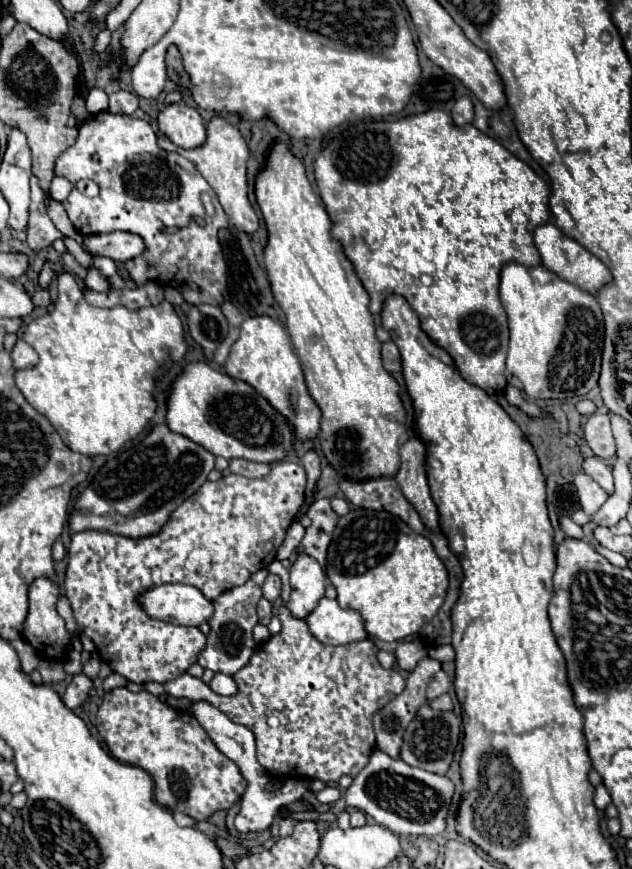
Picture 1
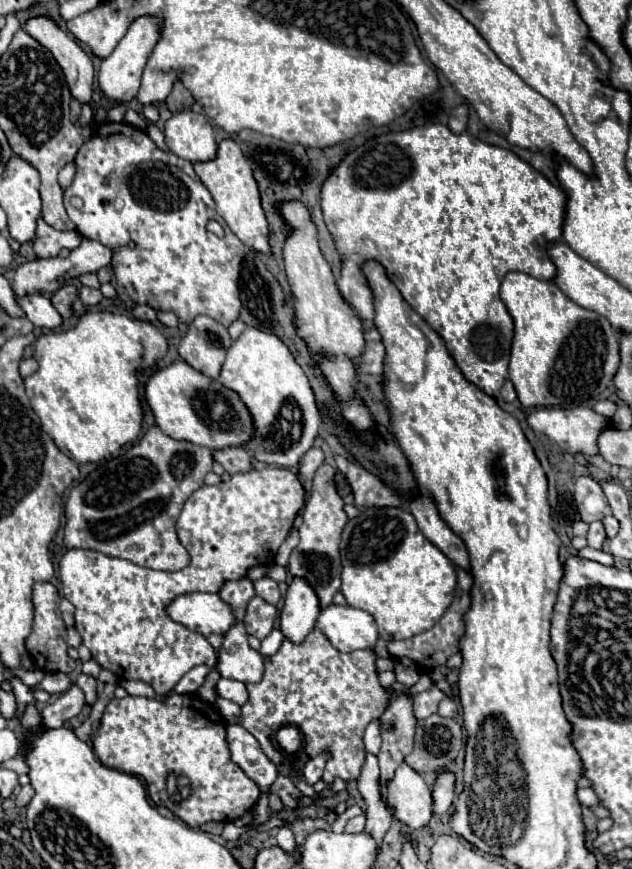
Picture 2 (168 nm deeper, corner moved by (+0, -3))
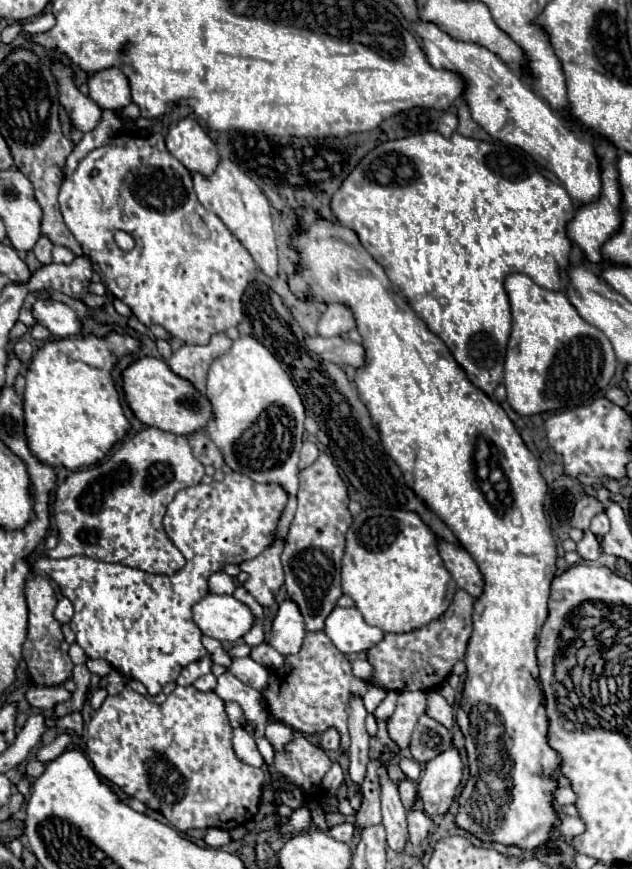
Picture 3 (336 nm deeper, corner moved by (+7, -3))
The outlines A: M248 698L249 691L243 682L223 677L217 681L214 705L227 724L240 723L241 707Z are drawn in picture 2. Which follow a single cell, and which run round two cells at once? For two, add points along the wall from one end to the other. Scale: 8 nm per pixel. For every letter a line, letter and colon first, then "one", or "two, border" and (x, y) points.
A: two, border (216, 695), (218, 694), (241, 705)

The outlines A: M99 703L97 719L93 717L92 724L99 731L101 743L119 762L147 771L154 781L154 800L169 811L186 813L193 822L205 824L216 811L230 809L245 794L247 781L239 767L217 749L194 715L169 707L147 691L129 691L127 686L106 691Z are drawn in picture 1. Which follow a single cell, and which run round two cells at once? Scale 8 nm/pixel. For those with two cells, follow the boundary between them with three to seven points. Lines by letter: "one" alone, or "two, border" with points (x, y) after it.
A: one

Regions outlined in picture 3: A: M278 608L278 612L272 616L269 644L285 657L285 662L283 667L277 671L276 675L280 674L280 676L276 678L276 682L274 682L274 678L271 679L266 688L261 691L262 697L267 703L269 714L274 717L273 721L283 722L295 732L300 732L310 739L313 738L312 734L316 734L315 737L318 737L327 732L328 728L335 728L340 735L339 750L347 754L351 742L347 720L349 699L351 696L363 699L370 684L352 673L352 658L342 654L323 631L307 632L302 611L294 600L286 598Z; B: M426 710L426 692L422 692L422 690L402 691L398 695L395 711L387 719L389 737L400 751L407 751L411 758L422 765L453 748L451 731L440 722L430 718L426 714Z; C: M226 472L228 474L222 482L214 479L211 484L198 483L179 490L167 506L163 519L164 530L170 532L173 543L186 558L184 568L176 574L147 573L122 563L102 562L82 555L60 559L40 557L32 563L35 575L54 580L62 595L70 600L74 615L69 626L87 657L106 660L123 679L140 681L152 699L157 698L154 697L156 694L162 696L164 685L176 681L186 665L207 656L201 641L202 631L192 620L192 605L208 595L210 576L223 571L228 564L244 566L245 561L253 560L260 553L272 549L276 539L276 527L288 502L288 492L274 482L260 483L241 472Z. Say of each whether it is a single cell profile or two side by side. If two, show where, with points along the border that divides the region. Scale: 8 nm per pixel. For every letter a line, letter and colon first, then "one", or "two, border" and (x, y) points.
A: two, border (307, 632), (296, 653), (284, 656)
B: two, border (425, 713), (417, 720), (412, 729), (407, 750)
C: one

